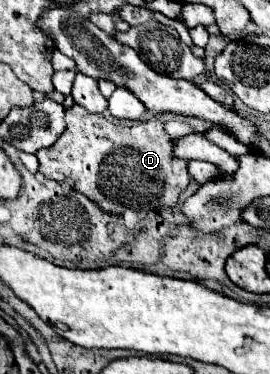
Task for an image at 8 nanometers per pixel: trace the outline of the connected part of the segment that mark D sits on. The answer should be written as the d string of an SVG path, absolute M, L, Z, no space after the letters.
M72 105L70 109L66 109L66 123L68 127L64 135L60 135L60 139L52 147L40 149L36 153L40 163L38 171L48 179L68 183L72 189L84 193L88 199L92 199L108 213L120 215L126 209L148 213L148 211L162 211L164 207L174 207L178 203L180 193L188 187L192 179L192 175L188 173L188 159L176 159L172 155L176 139L164 131L164 121L160 119L150 119L134 125L120 125L104 119L102 115L88 113L80 105Z

